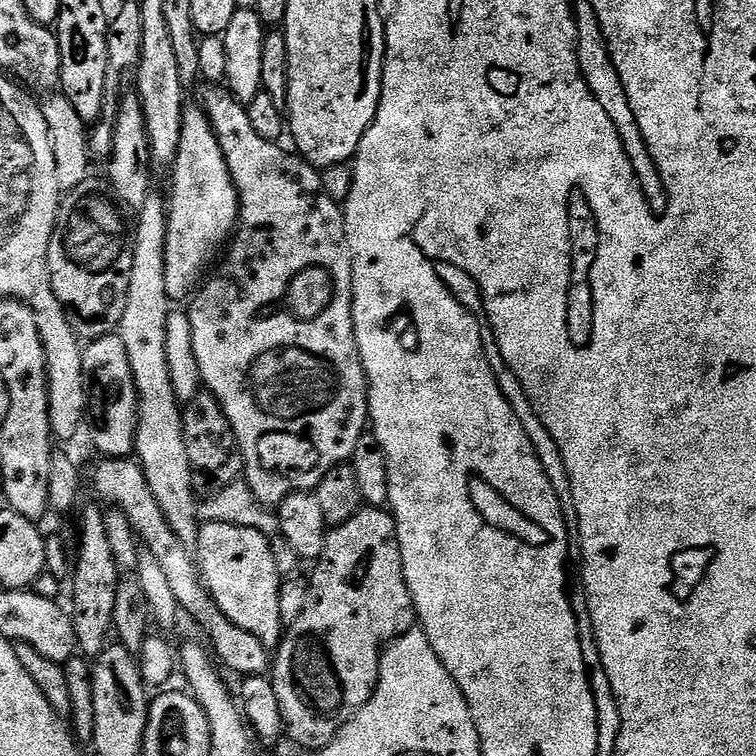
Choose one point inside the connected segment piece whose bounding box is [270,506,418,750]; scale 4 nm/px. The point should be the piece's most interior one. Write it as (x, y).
(358, 601)

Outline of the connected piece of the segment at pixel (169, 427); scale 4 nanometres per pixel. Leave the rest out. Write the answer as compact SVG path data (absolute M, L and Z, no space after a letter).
M149 192L146 202L138 209L140 216L134 220L134 266L130 266L130 290L126 294L126 314L122 314L118 334L122 338L122 346L126 346L126 358L130 358L130 370L134 374L134 382L140 399L138 410L138 430L136 431L136 450L138 463L144 469L146 482L150 482L150 490L154 490L154 498L158 498L158 506L162 506L162 514L166 514L166 522L174 534L178 534L178 542L189 550L198 546L200 533L200 510L198 497L192 491L192 467L186 454L186 438L184 437L184 413L182 401L174 394L174 382L170 382L170 366L166 362L166 318L170 311L170 301L166 294L166 234L168 233L168 204L158 194Z

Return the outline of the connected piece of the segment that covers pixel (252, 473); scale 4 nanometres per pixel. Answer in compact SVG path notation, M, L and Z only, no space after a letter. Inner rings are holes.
M208 86L205 90L202 111L212 124L216 141L220 143L220 153L224 156L236 192L240 196L240 218L238 231L227 249L228 261L221 266L220 273L212 281L209 279L191 297L192 308L189 307L187 313L190 318L190 330L194 330L194 354L198 358L201 385L218 398L238 438L238 446L244 455L243 479L260 499L261 504L279 506L290 494L313 491L320 485L322 478L326 478L331 468L351 461L354 446L358 446L358 438L366 434L370 424L368 379L364 376L364 367L360 361L352 325L352 256L348 253L348 242L344 239L344 213L341 205L334 203L322 190L320 172L299 155L279 148L281 145L277 141L262 138L262 134L258 134L258 130L250 126L247 107L223 87L220 87L221 89L218 87L220 86Z

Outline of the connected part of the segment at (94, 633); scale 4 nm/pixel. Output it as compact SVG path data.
M88 506L82 514L80 550L76 562L74 560L74 571L70 576L70 581L72 580L70 611L74 622L76 646L85 657L100 656L110 643L110 637L114 632L112 619L115 595L118 594L121 579L122 573L114 562L114 554L111 553L110 542L107 539L103 509Z

